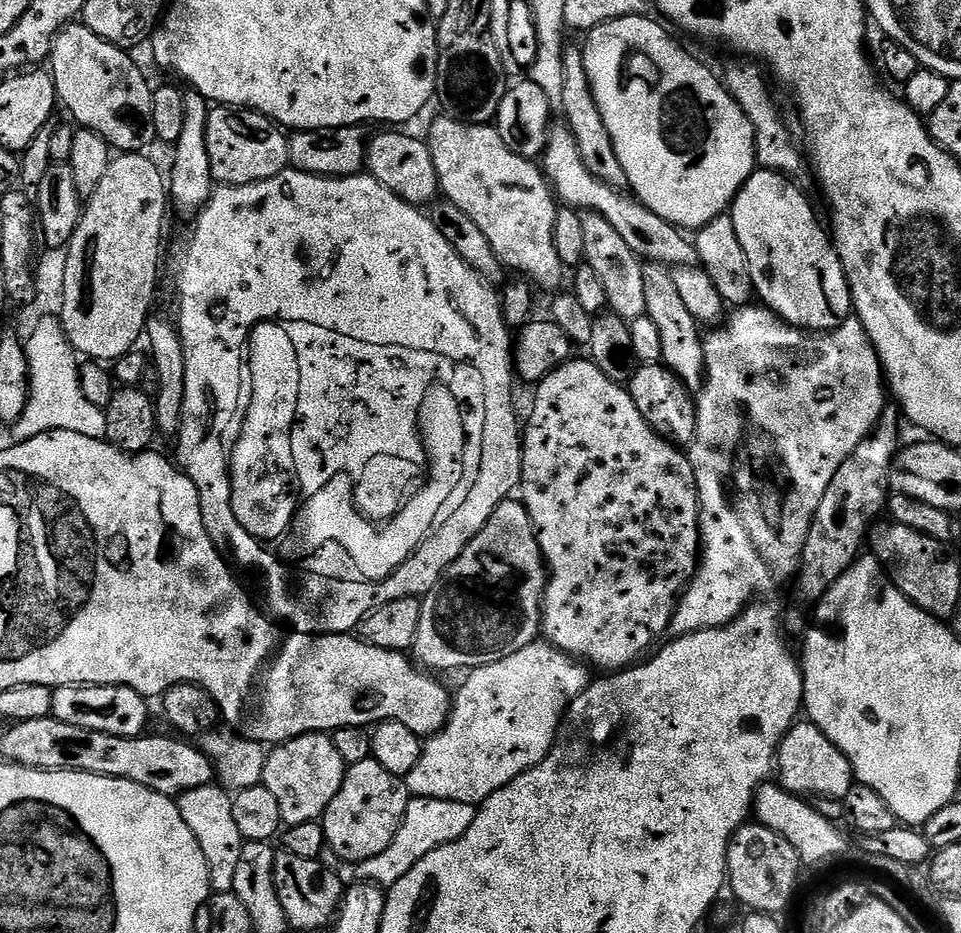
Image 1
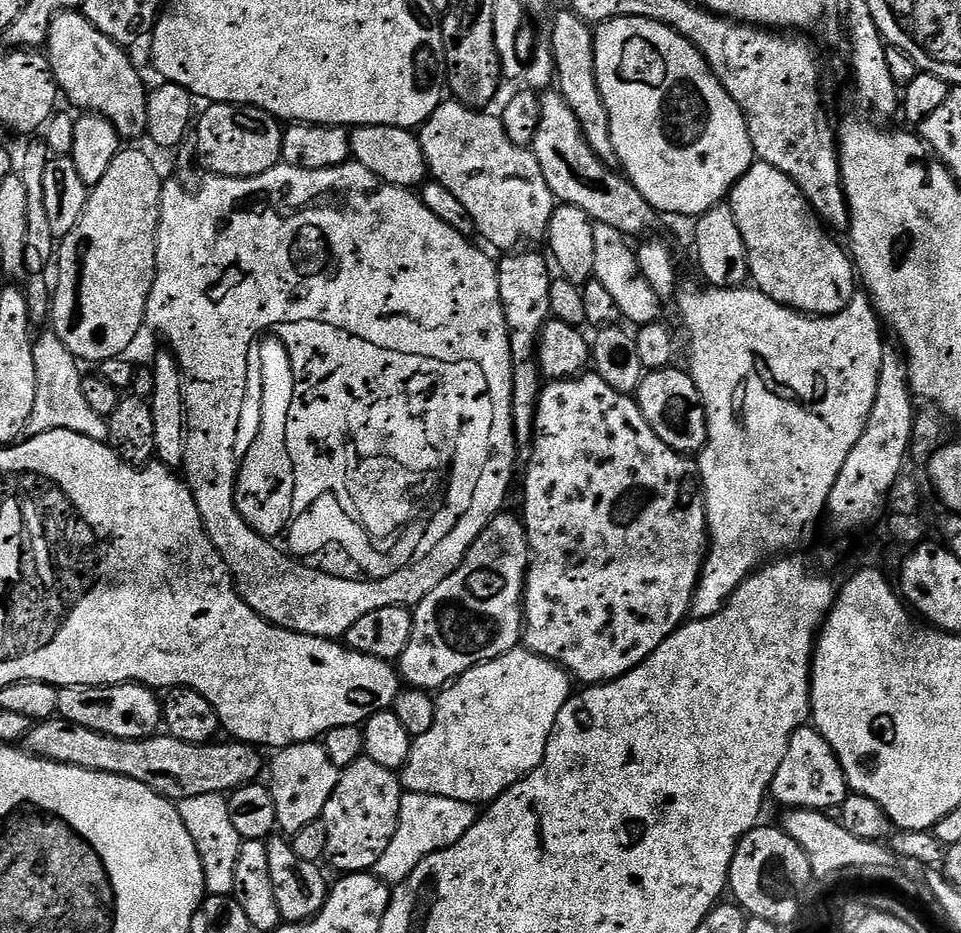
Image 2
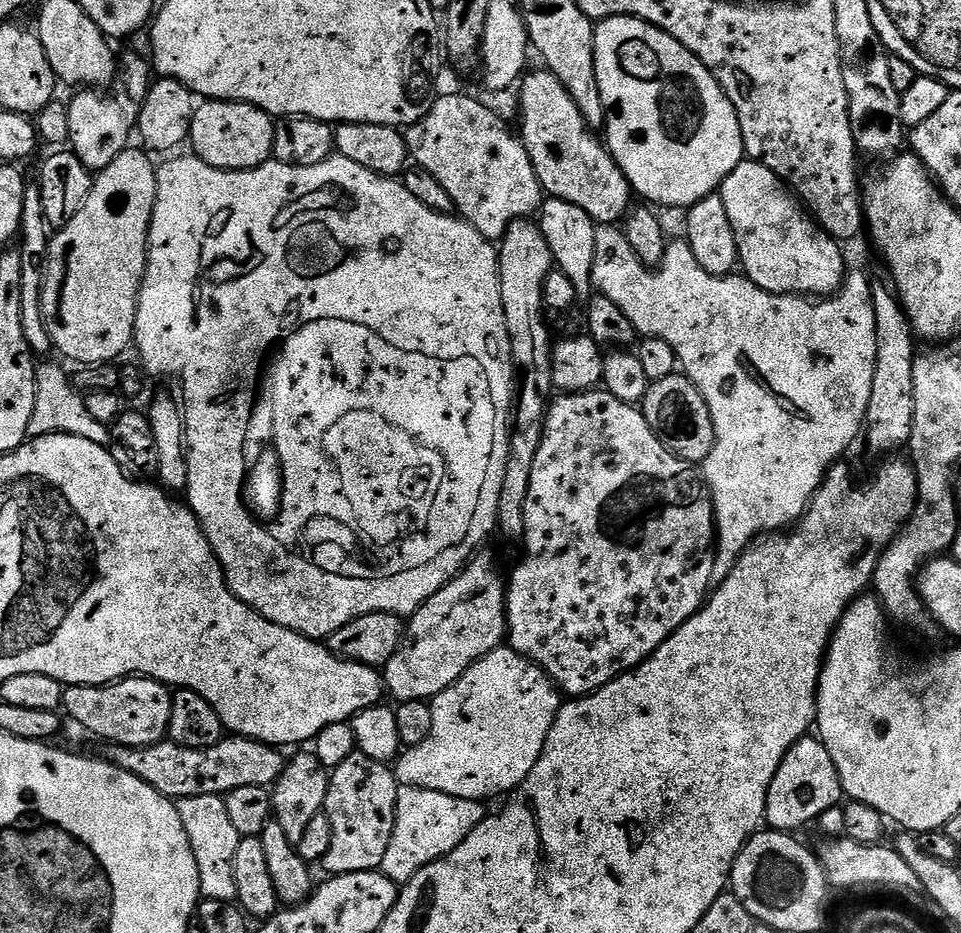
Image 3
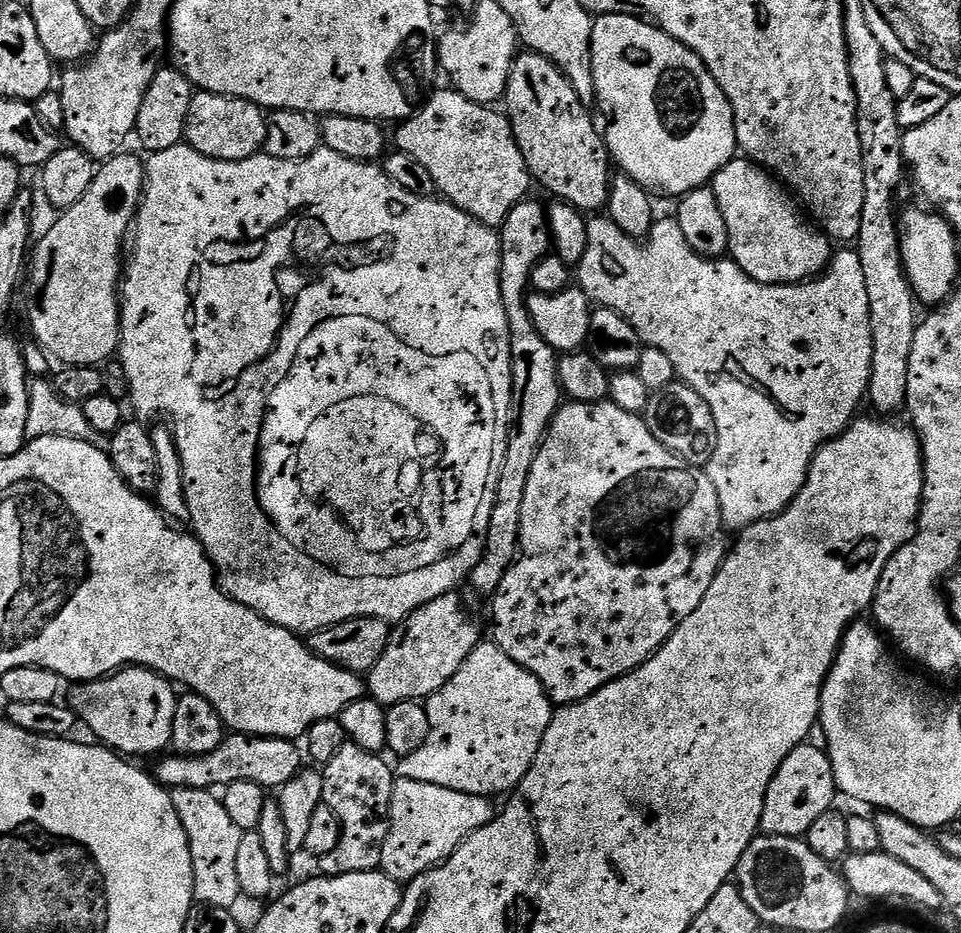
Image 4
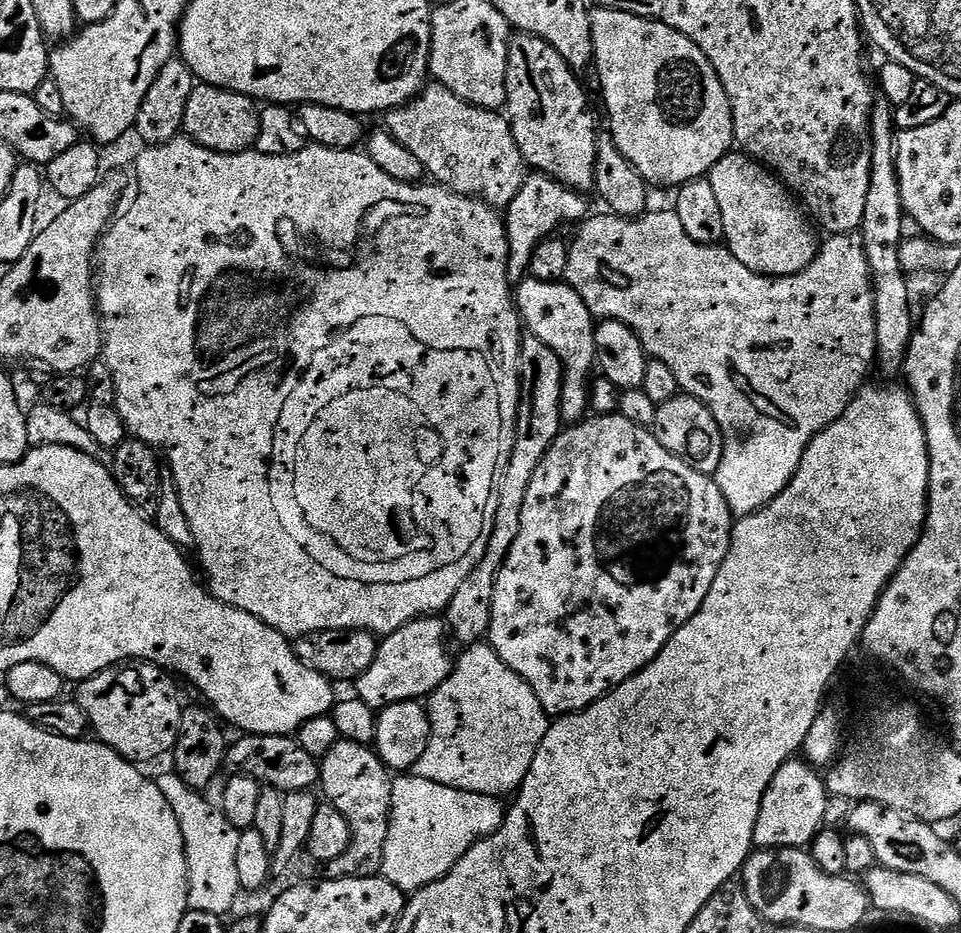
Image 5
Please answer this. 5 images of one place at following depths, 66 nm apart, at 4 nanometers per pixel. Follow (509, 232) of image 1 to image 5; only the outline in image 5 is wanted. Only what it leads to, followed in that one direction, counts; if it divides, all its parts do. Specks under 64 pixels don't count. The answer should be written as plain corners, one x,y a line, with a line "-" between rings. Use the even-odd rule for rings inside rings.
432,82
416,99
387,113
386,120
386,131
398,142
402,142
402,146
406,146
410,154
418,157
425,173
435,183
450,189
451,192
479,198
491,208
503,210
510,202
514,202
514,194
522,190
526,165
518,150
518,142
514,142
507,115
490,108
476,108
455,96
444,85

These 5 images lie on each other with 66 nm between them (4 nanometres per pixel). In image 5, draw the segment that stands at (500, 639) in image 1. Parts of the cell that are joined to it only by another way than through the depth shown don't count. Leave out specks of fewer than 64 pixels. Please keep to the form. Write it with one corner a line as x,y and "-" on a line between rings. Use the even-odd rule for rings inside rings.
433,614
421,616
418,620
411,620
396,632
387,633
379,641
374,654
374,662
370,662
370,670
363,672
360,679
355,681
355,695
362,702
366,702
366,706
377,710
383,710
403,700
420,700
421,698
431,697
436,688
442,686
442,682
446,682
446,678
454,667
454,656
448,653
448,644
444,641
444,632
446,636
445,621
439,615

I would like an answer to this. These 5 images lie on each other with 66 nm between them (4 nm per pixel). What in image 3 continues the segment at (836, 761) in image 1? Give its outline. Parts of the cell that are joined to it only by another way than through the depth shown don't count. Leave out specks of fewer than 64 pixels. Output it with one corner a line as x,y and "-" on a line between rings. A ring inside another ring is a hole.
809,734
789,750
786,758
782,758
782,766
778,766
774,782
770,782
764,819
769,829
791,833
796,830
792,828
800,828
818,819
823,812
830,811
844,799
844,788
840,785
834,758
830,758
830,750
826,750
826,746
815,735

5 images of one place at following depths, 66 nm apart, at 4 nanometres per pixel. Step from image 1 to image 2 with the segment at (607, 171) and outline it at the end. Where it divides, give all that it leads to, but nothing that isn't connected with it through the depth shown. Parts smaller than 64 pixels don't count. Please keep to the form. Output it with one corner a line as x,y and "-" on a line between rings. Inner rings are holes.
565,10
557,14
556,21
552,24
550,43
552,57
556,63
555,83
558,85
560,96
566,98
566,106
574,112
578,126
582,128
582,138
586,140
586,146
590,146
590,150
604,165
615,165
617,158
610,134
610,118
606,114
606,106
602,102
602,94
596,81
593,29
575,12

